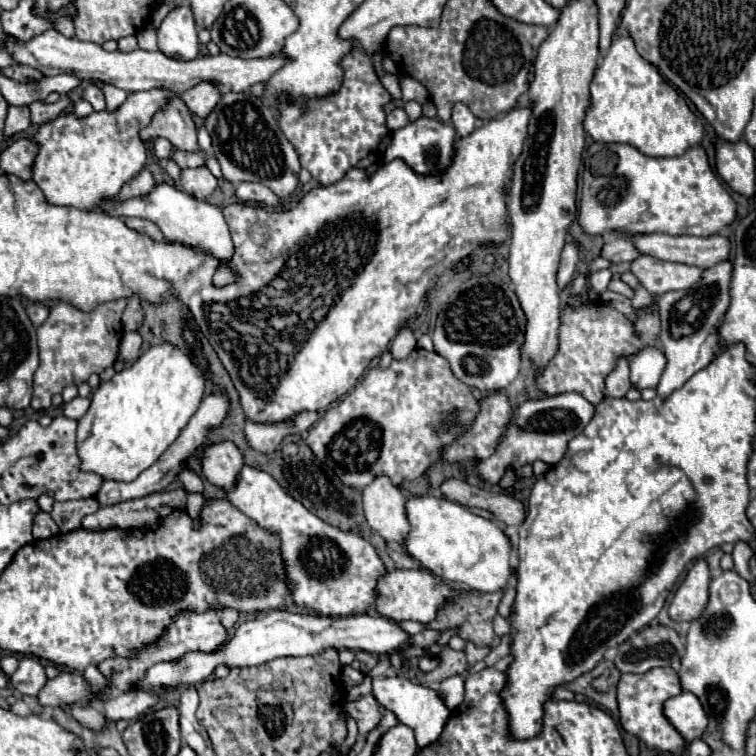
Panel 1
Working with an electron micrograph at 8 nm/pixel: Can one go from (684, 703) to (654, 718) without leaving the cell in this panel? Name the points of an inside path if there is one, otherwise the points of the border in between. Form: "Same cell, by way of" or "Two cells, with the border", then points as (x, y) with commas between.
Two cells, with the border (683, 690), (682, 693), (675, 697), (670, 697), (663, 704), (663, 712), (666, 719), (672, 724), (672, 727), (687, 741), (688, 745)

